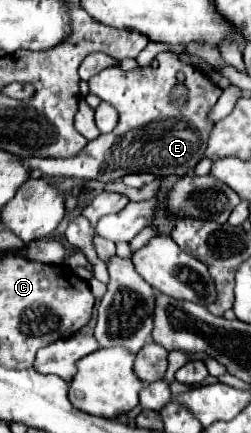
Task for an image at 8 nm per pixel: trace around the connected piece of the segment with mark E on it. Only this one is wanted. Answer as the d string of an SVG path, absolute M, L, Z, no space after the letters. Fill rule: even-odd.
M160 53L158 57L158 69L154 67L140 67L138 71L122 71L118 67L108 67L104 71L100 71L98 75L94 75L90 81L88 81L88 87L90 87L90 93L100 97L102 101L110 103L120 119L118 119L118 125L112 133L108 135L100 135L98 139L94 141L88 141L86 147L70 157L70 159L24 159L24 167L26 169L38 169L42 171L44 175L48 177L74 177L74 179L94 179L94 181L100 181L100 183L110 183L110 181L116 181L116 179L122 179L124 175L128 173L152 173L156 177L164 177L164 175L186 175L190 173L196 163L202 159L202 151L206 149L206 143L208 143L208 135L212 131L212 123L206 119L208 111L214 107L214 103L218 101L218 97L222 95L222 89L218 89L216 85L212 85L204 73L200 73L198 69L182 63L174 53ZM182 71L186 75L186 87L190 91L190 101L186 107L178 109L170 103L170 91L172 87L178 83L176 79L176 73Z

